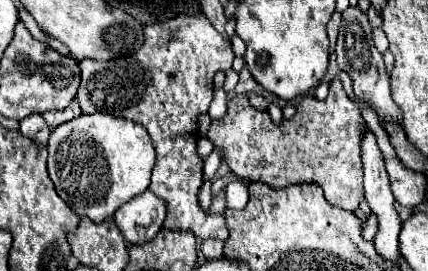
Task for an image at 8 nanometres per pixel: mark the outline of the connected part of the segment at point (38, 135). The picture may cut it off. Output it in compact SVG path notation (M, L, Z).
M32 114L32 116L26 116L20 122L20 134L26 136L26 138L30 138L38 146L46 146L50 130L48 130L48 126L46 126L46 122L44 122L42 116Z

